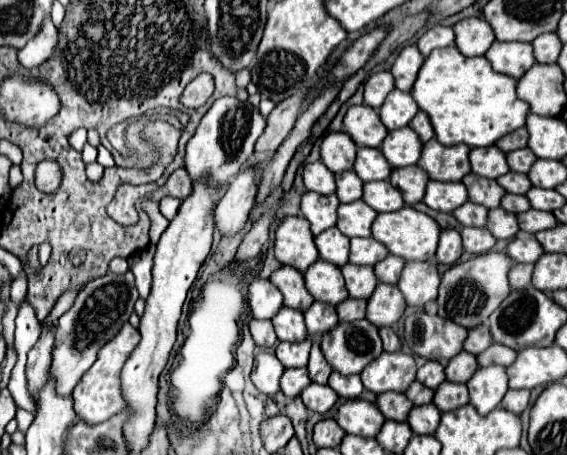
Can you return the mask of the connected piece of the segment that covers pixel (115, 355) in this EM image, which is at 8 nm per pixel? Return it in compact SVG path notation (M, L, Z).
M129 322L123 324L123 328L117 332L117 336L107 342L101 350L99 356L95 360L95 364L83 374L83 378L79 380L79 384L73 390L73 398L75 398L75 412L81 420L85 420L87 424L101 424L105 420L109 420L111 416L119 414L121 410L127 408L127 402L121 394L121 368L127 360L127 356L131 356L131 352L137 348L141 340L141 334L137 328L133 328Z

